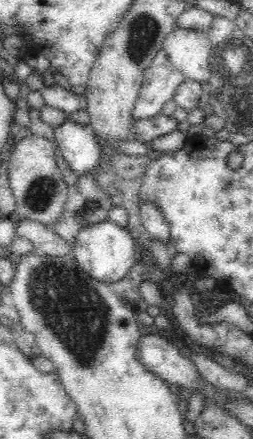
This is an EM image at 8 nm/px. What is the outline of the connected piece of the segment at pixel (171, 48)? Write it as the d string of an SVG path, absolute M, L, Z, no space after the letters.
M174 27L165 39L163 50L167 53L172 66L185 76L185 80L203 84L211 79L209 59L212 48L207 32Z

